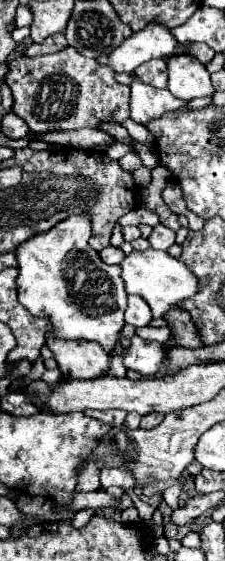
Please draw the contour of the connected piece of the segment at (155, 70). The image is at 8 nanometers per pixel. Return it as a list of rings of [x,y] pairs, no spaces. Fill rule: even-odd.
[[[151,60],[135,68],[135,76],[155,88],[167,86],[167,62],[165,60]]]

